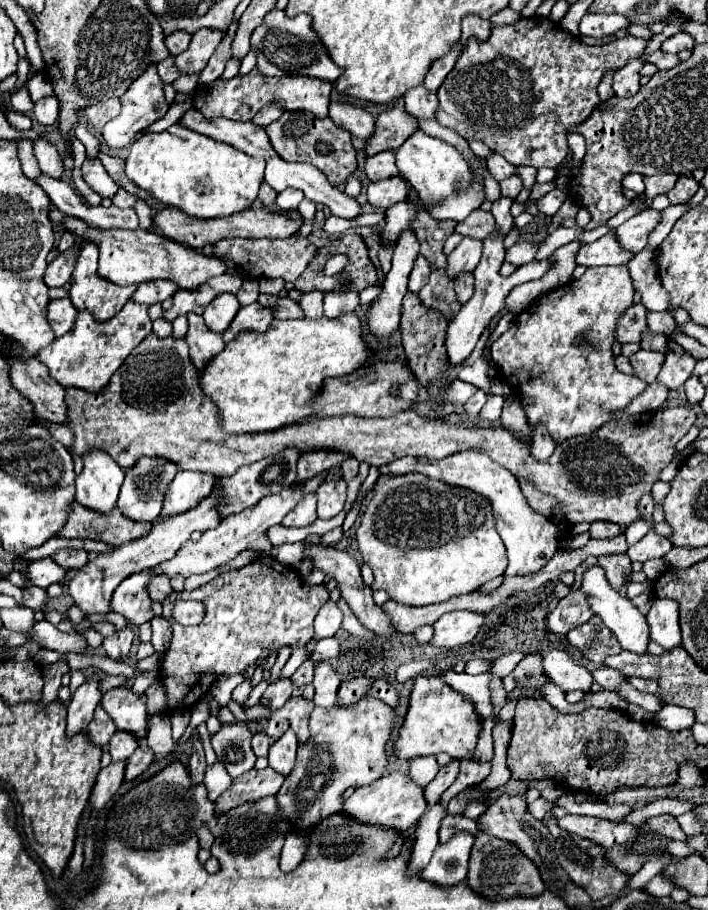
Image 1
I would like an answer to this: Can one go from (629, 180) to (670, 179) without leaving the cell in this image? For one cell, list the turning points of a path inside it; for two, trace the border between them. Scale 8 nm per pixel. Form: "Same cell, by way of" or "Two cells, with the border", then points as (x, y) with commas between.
Two cells, with the border (643, 176), (643, 180), (645, 183), (645, 193), (643, 194), (643, 196)

